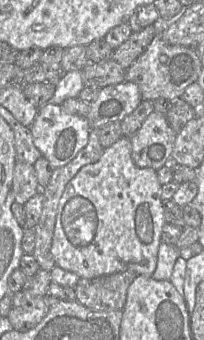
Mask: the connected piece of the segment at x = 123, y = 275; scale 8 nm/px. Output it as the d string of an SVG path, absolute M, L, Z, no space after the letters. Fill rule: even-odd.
M119 272L92 279L81 278L75 287L76 301L92 310L123 310L128 288L137 276L133 272Z

